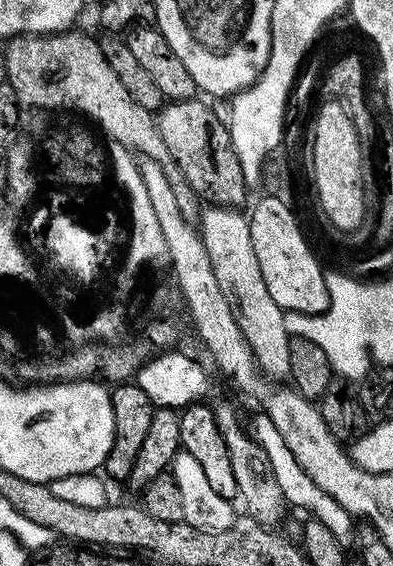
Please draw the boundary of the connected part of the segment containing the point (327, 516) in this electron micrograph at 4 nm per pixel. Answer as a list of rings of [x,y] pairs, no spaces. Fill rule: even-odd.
[[[258,413],[253,419],[253,429],[251,425],[251,435],[260,443],[264,451],[267,452],[267,457],[271,460],[271,467],[275,474],[275,481],[278,483],[280,493],[284,495],[286,502],[292,508],[293,506],[304,507],[314,520],[323,523],[323,525],[327,527],[327,531],[335,536],[335,539],[339,541],[341,546],[346,549],[350,548],[352,541],[354,544],[357,537],[354,518],[351,517],[345,508],[341,507],[339,503],[336,503],[335,499],[327,494],[327,491],[323,491],[323,489],[307,475],[307,471],[305,471],[303,467],[300,467],[299,461],[295,459],[295,455],[288,450],[287,443],[283,440],[283,435],[280,435],[279,431],[276,430],[275,423],[272,422],[271,417],[264,413]]]

